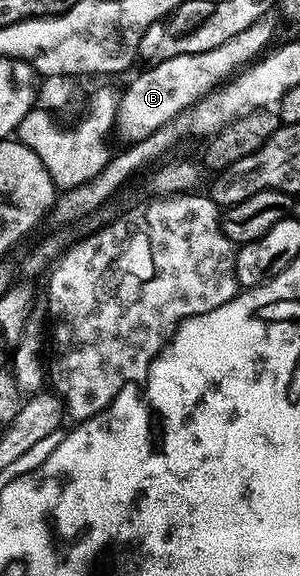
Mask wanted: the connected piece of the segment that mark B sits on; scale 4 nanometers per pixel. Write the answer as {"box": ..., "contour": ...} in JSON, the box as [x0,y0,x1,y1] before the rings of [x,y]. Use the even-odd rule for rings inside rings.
{"box":[114,20,271,145],"contour":[[[267,20],[253,23],[247,30],[235,34],[234,38],[223,42],[214,50],[203,51],[199,54],[176,55],[174,58],[152,63],[149,69],[139,73],[124,92],[122,90],[120,93],[114,119],[114,135],[117,134],[123,141],[121,143],[126,145],[142,141],[143,138],[150,137],[167,121],[173,120],[179,113],[203,99],[209,92],[214,91],[266,51],[271,38],[269,23],[270,21]]]}

